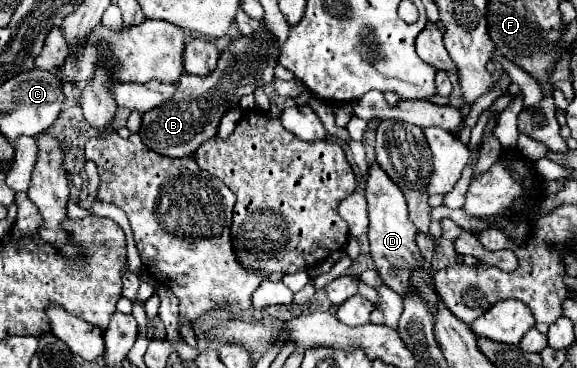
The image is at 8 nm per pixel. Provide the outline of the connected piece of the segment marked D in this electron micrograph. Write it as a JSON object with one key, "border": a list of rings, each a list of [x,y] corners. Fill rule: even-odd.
{"border":[[[378,163],[370,165],[364,195],[366,195],[366,201],[368,201],[368,217],[370,217],[370,229],[368,229],[370,257],[376,265],[376,271],[380,273],[382,281],[390,289],[394,289],[400,297],[404,297],[404,293],[408,291],[408,279],[410,279],[412,267],[424,265],[424,259],[420,259],[418,247],[414,243],[418,229],[408,219],[404,195],[400,193],[396,183],[392,183],[392,179],[384,173],[384,169],[380,169]],[[400,265],[406,265],[406,267],[400,267]]]}

